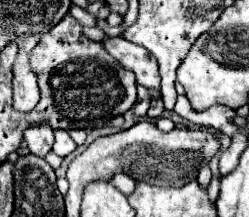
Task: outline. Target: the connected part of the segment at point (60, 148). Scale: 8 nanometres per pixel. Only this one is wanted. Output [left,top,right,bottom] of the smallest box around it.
[52,130,76,158]

